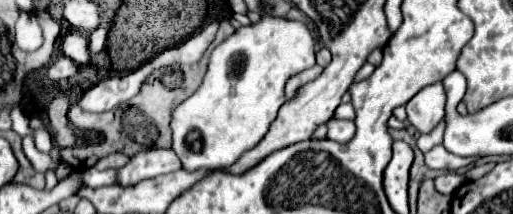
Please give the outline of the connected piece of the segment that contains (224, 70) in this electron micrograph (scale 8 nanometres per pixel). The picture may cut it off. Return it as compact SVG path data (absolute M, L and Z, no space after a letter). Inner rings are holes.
M263 16L261 22L239 28L233 36L229 36L223 44L219 44L209 60L209 70L205 74L203 84L199 90L181 102L171 120L173 130L173 150L179 156L183 170L197 172L197 170L219 170L229 168L239 160L239 156L253 148L269 130L269 124L275 120L277 110L285 102L285 82L289 76L307 70L315 64L315 38L307 30L303 22L287 20L287 18L275 18L275 16ZM191 132L199 132L199 148L193 148L193 140L189 140Z

